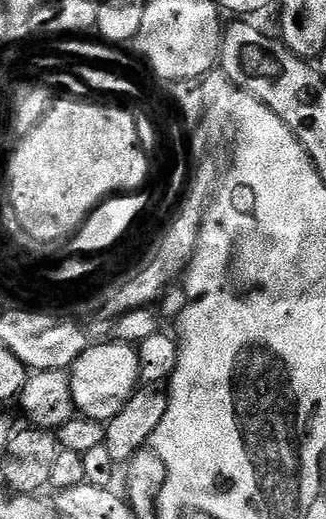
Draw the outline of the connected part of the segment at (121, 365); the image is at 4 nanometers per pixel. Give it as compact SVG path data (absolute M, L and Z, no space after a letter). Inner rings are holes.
M92 343L69 369L75 411L82 419L104 422L111 420L121 414L125 402L129 402L136 388L140 387L138 351L132 345L114 343Z

